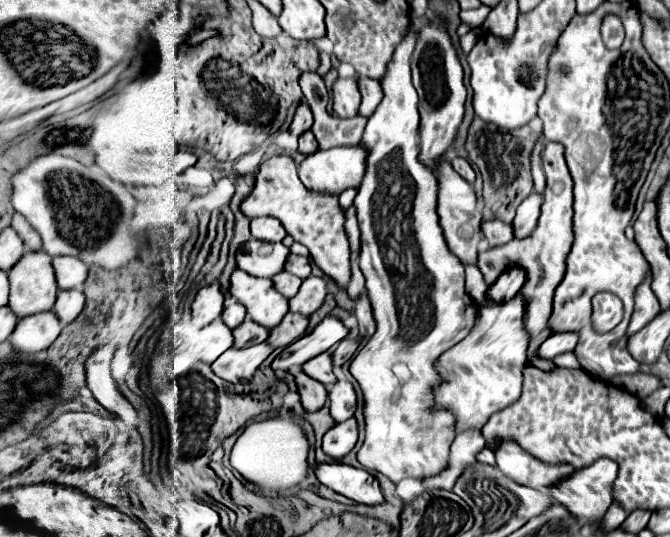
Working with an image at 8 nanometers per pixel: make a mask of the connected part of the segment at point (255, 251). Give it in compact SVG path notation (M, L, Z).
M252 240L252 242L246 242L238 250L236 262L238 262L240 270L244 270L252 276L272 278L284 270L284 262L286 262L288 254L290 254L290 250L282 242Z

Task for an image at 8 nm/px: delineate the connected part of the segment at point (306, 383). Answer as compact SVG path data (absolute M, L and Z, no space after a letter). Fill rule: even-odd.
M296 372L296 386L298 386L298 392L302 396L304 410L316 412L324 406L326 398L328 398L328 392L326 392L324 384L320 384L318 380L312 380L304 372Z

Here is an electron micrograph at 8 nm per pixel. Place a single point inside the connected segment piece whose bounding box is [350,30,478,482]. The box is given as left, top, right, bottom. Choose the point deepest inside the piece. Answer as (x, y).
(416, 285)

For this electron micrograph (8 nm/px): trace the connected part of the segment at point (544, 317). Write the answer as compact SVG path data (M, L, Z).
M548 142L542 152L542 168L546 174L546 190L544 190L544 204L542 204L542 214L538 220L538 226L534 234L526 242L516 242L516 238L510 244L490 248L486 252L480 252L478 256L478 268L483 274L488 286L491 286L498 277L510 266L510 264L520 264L528 272L528 280L522 288L522 294L526 298L526 314L524 314L524 326L530 334L530 346L528 346L528 360L532 366L540 370L552 370L556 368L554 362L540 360L536 356L538 346L552 334L548 328L548 318L552 312L552 296L560 280L564 278L564 268L566 268L566 256L572 248L574 234L572 234L572 178L564 160L564 146L558 142Z

